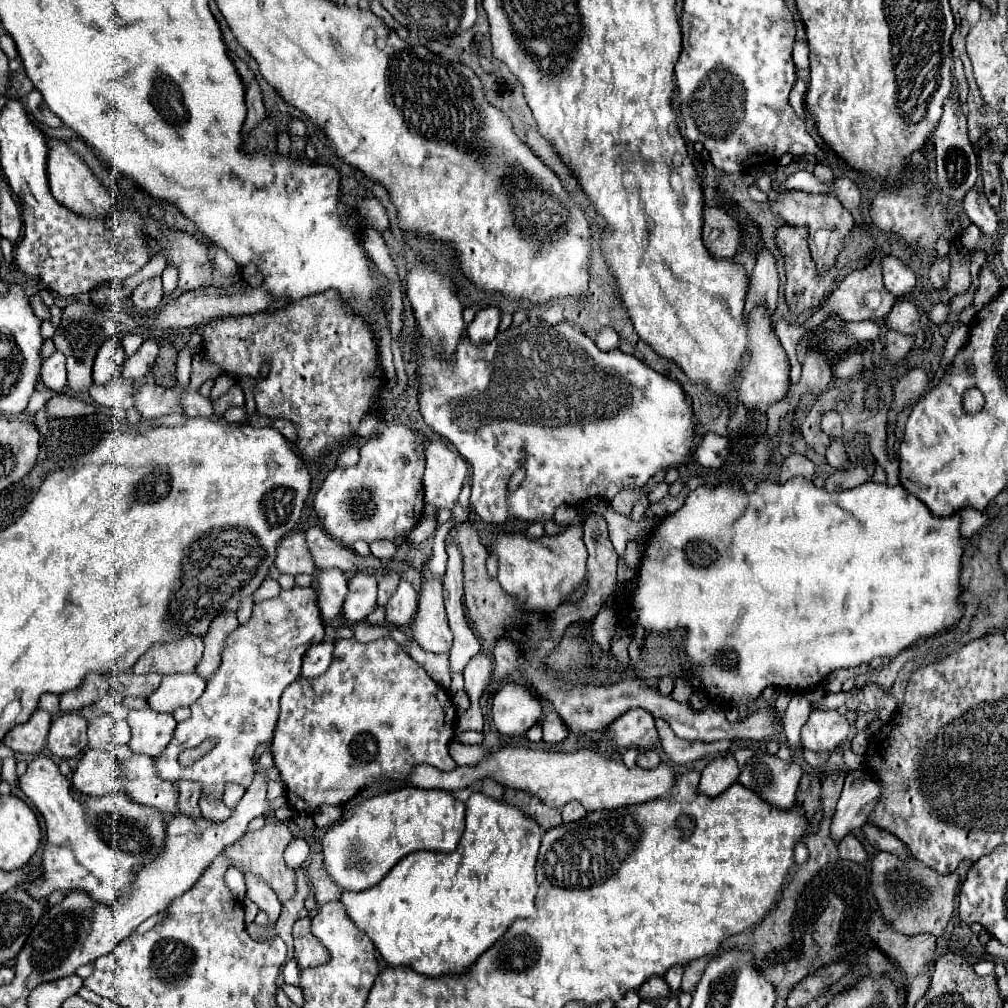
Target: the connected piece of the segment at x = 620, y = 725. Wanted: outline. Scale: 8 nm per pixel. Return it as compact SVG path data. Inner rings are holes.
M632 709L620 715L610 727L608 737L614 741L616 747L640 747L650 749L658 741L658 733L652 725L652 715L646 709Z

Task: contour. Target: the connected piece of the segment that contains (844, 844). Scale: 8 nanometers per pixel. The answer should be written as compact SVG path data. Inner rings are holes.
M846 835L840 841L838 853L842 855L842 859L848 859L848 861L856 861L856 863L864 863L866 861L866 851L864 851L862 843L854 835Z

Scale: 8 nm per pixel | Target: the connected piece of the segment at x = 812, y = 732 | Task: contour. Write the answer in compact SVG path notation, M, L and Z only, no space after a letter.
M812 711L802 727L802 745L810 751L834 751L848 733L850 725L838 711Z

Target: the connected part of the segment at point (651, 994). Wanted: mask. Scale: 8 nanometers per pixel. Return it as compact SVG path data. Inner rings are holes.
M654 977L654 979L648 979L642 987L640 987L640 997L642 999L664 999L670 995L670 987L666 987L666 981L664 977Z

